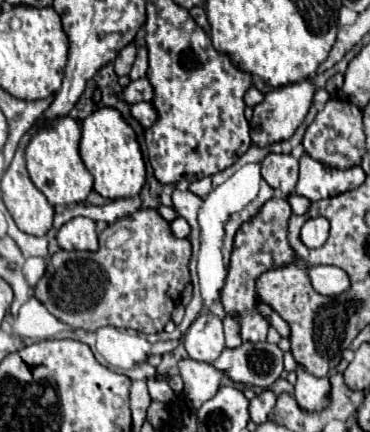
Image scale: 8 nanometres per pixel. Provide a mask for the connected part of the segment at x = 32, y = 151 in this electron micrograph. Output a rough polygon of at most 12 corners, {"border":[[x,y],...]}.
{"border":[[72,117],[26,147],[32,183],[50,205],[82,203],[92,175]]}

